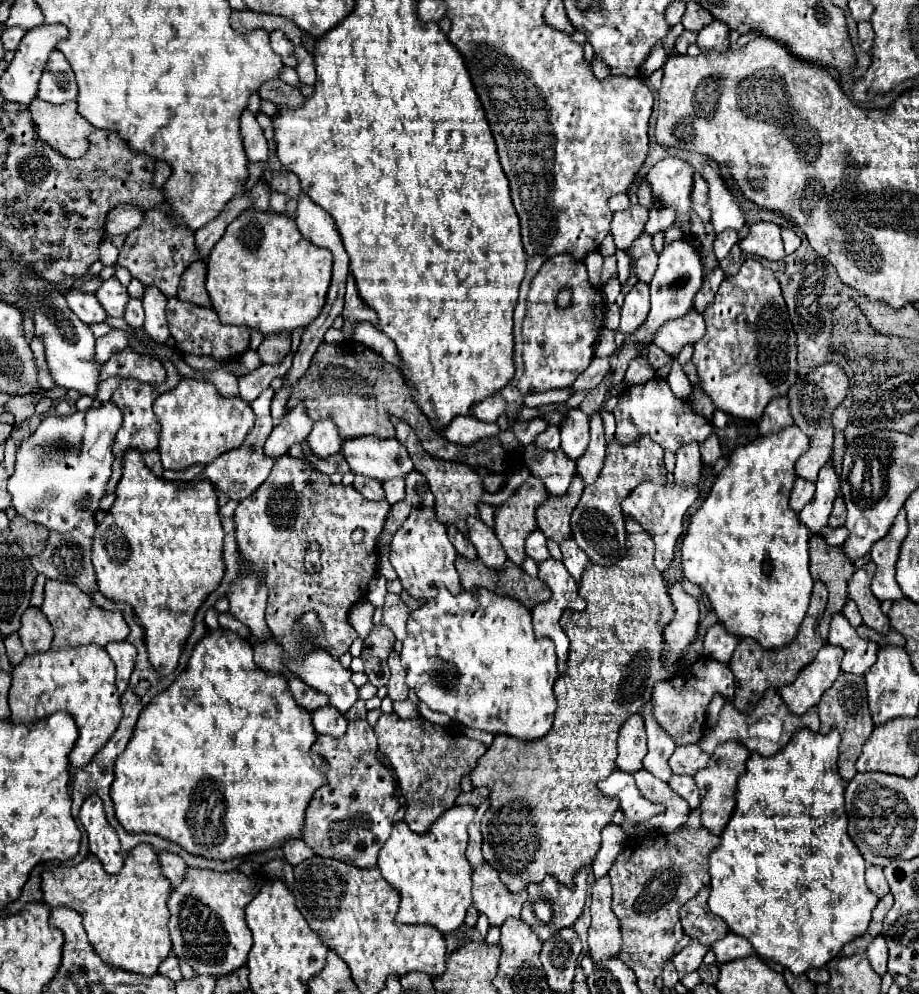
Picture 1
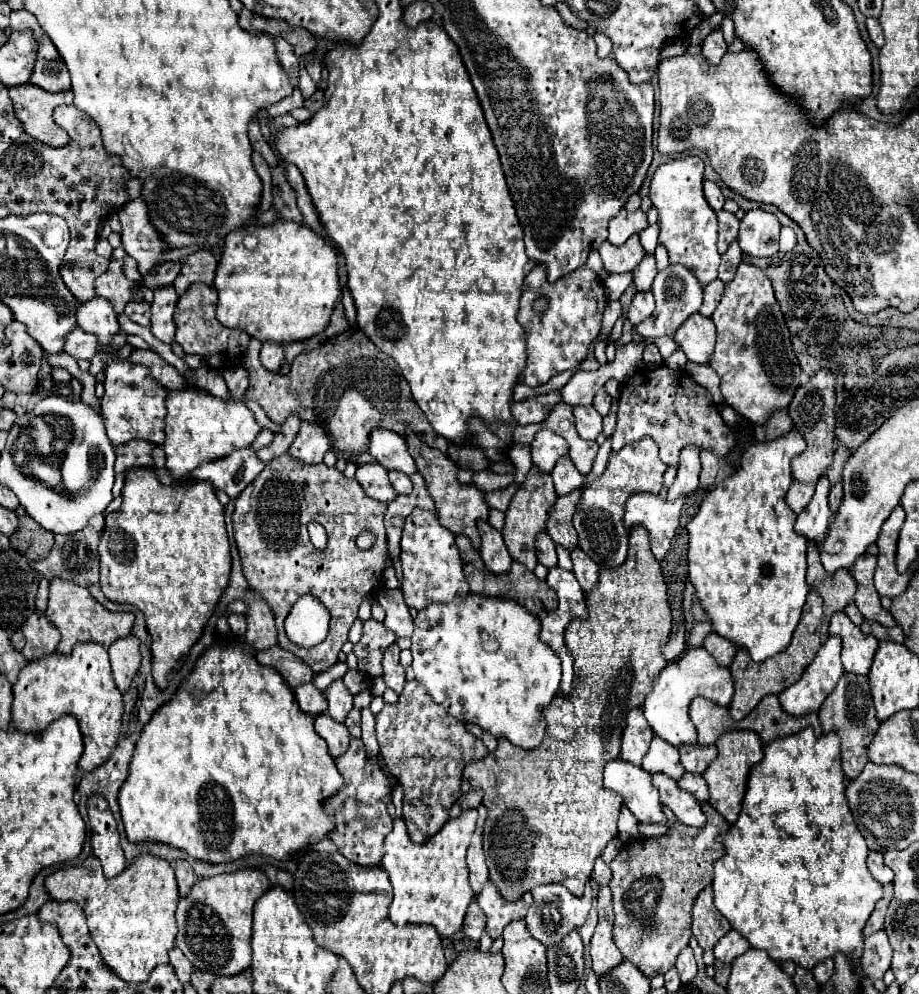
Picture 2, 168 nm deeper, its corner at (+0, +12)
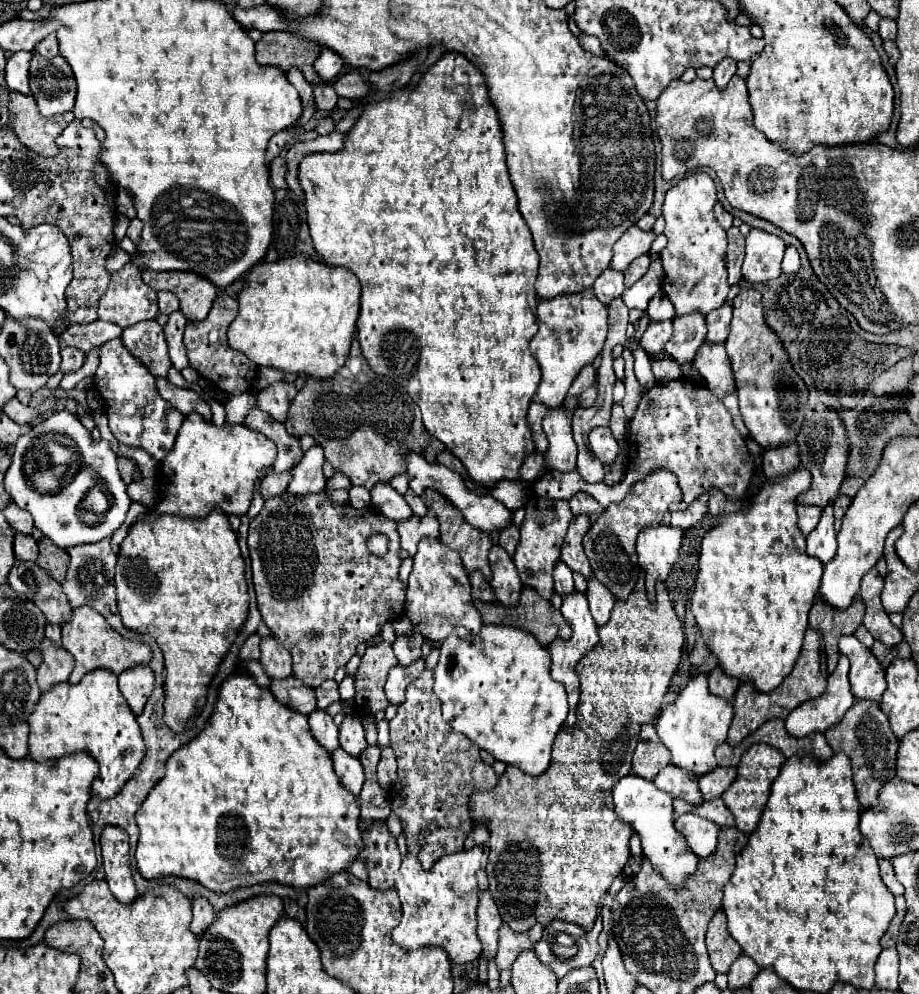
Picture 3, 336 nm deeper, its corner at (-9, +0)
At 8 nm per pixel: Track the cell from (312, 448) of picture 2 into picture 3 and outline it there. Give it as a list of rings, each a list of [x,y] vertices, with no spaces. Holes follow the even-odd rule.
[[[312,446],[302,460],[292,468],[292,480],[288,484],[288,492],[292,494],[312,494],[326,488],[326,476],[324,476],[324,452],[322,446]]]

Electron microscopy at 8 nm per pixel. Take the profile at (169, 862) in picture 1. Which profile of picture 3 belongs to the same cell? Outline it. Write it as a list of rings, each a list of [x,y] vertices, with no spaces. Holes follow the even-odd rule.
[[[196,894],[192,898],[192,912],[194,912],[194,918],[192,918],[190,930],[198,936],[198,934],[202,934],[202,930],[206,930],[206,926],[210,926],[210,922],[214,922],[216,912],[212,910],[210,902],[206,902],[206,898],[200,894]]]

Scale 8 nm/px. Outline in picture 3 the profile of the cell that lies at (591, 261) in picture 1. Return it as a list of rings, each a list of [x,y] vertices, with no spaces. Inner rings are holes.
[[[606,268],[604,274],[594,282],[594,292],[596,292],[596,298],[602,300],[602,304],[610,304],[614,298],[622,296],[624,292],[622,272]]]

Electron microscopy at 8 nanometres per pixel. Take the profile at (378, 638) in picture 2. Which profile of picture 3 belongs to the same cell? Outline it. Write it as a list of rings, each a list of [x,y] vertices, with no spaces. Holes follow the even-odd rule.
[[[378,642],[368,646],[362,664],[358,668],[356,678],[356,696],[354,696],[355,714],[363,717],[366,712],[376,714],[378,710],[386,710],[390,706],[384,694],[384,682],[390,666],[396,666],[396,656],[392,652],[392,644]]]

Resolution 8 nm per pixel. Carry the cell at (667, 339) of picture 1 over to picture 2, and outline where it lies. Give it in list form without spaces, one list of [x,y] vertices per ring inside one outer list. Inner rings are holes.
[[[693,314],[673,336],[689,362],[709,364],[715,346],[715,326],[711,318],[703,318],[701,314]]]

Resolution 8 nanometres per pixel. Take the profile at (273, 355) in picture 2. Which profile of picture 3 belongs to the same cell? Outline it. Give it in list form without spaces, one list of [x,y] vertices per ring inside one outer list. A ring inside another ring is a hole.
[[[278,380],[268,388],[264,388],[262,392],[258,392],[258,406],[264,412],[268,412],[274,420],[284,422],[288,404],[294,400],[294,396],[296,396],[296,386],[292,382]]]

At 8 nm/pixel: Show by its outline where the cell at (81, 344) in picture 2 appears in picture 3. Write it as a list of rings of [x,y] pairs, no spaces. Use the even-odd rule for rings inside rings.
[[[66,346],[66,348],[62,348],[62,364],[60,364],[60,368],[64,372],[76,372],[78,368],[82,368],[84,360],[86,360],[86,352],[82,352],[78,348],[72,348],[72,346]]]

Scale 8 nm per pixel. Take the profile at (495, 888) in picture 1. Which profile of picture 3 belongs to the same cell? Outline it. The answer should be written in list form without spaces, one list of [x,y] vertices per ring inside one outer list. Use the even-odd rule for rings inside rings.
[[[502,924],[498,930],[498,952],[496,952],[496,966],[498,970],[506,970],[514,964],[514,958],[522,952],[532,948],[538,938],[542,938],[542,926],[532,926],[526,932],[514,932],[510,926]]]

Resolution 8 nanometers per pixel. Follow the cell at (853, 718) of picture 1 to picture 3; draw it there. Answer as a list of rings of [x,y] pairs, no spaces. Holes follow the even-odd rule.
[[[856,700],[854,706],[846,712],[846,716],[838,722],[838,726],[832,726],[826,730],[826,740],[834,752],[844,752],[852,760],[854,770],[854,786],[858,800],[862,808],[870,808],[876,802],[876,794],[882,786],[882,782],[896,776],[896,750],[898,750],[898,738],[892,734],[888,726],[888,718],[880,710],[878,702],[872,700]]]

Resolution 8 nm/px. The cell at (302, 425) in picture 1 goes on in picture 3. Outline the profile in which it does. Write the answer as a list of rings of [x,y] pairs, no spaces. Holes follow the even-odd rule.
[[[290,470],[288,472],[282,472],[282,474],[274,474],[274,472],[268,472],[262,480],[262,488],[260,488],[260,494],[264,498],[270,498],[270,496],[278,496],[282,494],[286,488],[288,488],[288,482],[290,482],[292,474]]]

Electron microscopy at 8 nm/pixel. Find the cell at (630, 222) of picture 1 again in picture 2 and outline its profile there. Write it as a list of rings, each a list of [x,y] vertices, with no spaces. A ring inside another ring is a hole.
[[[621,210],[617,216],[613,216],[609,220],[609,242],[613,246],[621,246],[627,242],[629,236],[633,234],[641,234],[647,228],[647,214],[637,210],[637,212],[629,212],[629,210]]]

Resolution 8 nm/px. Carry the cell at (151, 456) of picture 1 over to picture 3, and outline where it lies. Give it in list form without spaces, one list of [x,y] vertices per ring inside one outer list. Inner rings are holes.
[[[118,458],[118,470],[120,470],[120,476],[126,484],[132,484],[136,468],[138,468],[138,464],[132,458]]]

